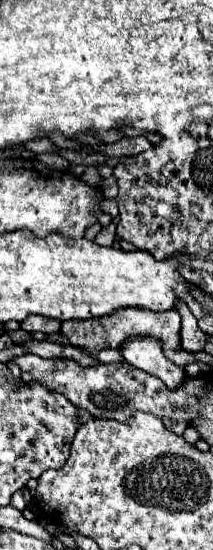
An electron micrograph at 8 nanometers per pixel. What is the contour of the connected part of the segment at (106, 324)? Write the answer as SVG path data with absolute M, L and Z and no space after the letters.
M122 308L122 310L116 310L114 314L108 314L108 316L102 316L102 318L92 318L92 320L86 320L86 322L62 322L60 332L70 340L72 346L86 348L90 352L98 352L98 350L106 350L106 348L116 348L118 350L128 336L146 334L146 336L162 340L166 356L172 362L176 362L178 366L186 366L190 362L196 362L192 352L186 352L186 350L180 348L180 314L174 308L168 310L168 312Z

